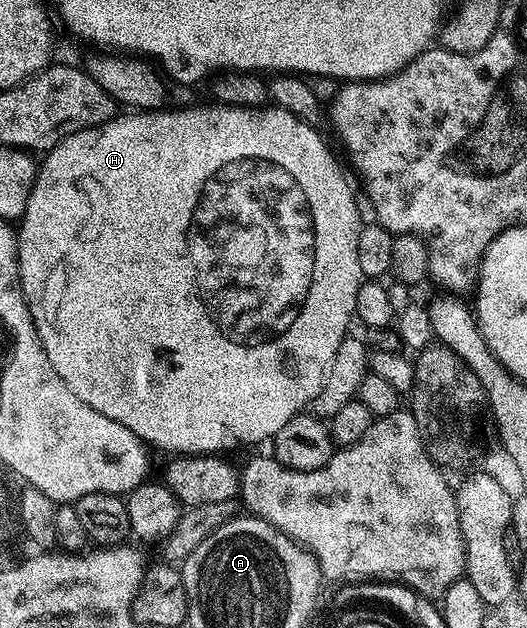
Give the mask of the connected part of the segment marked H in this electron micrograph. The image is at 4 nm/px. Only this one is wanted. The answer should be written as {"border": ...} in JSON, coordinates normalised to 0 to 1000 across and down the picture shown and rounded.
{"border":[[[408,169],[410,172],[338,172],[332,175],[243,175],[224,182],[209,194],[188,197],[176,204],[156,207],[148,213],[133,213],[110,232],[102,232],[74,256],[68,269],[68,288],[57,303],[57,322],[49,328],[42,355],[34,363],[34,411],[38,412],[38,459],[46,463],[46,478],[61,502],[65,519],[72,525],[72,538],[80,545],[80,557],[87,557],[87,570],[95,570],[95,583],[110,589],[110,602],[163,640],[186,659],[201,659],[201,666],[216,666],[216,672],[231,672],[239,685],[247,685],[290,715],[306,713],[317,723],[345,726],[400,726],[404,723],[435,723],[446,713],[463,713],[469,707],[493,707],[499,701],[514,702],[550,672],[550,666],[571,661],[577,650],[594,642],[600,629],[611,621],[619,596],[634,576],[634,564],[641,564],[641,551],[649,551],[653,537],[662,533],[660,522],[672,516],[679,462],[693,444],[687,424],[679,424],[679,373],[687,361],[683,338],[676,333],[676,312],[653,282],[641,256],[630,250],[622,229],[605,217],[602,205],[569,191],[539,172],[510,169],[507,172],[442,172],[438,169]]]}

